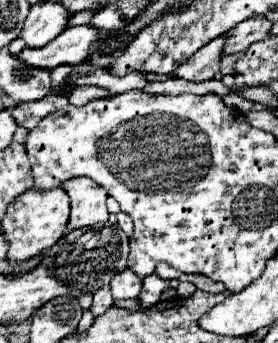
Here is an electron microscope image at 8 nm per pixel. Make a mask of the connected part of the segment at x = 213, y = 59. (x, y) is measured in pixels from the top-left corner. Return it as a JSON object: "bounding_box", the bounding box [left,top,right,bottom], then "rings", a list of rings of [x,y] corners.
{"bounding_box":[168,37,226,81],"rings":[[[218,37],[210,41],[210,45],[200,49],[200,53],[194,53],[188,61],[184,61],[184,65],[178,65],[178,69],[168,77],[178,77],[184,81],[212,79],[220,69],[220,53],[222,53],[224,39],[226,37]]]}

